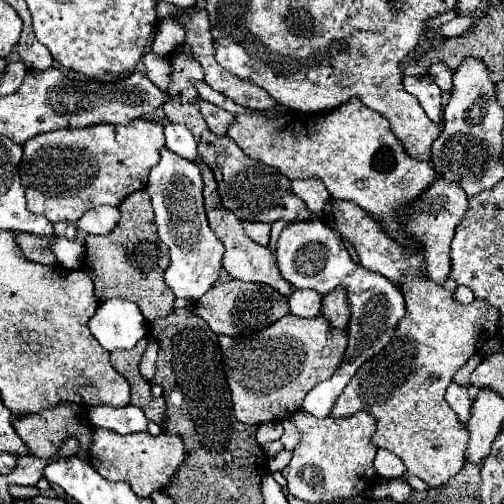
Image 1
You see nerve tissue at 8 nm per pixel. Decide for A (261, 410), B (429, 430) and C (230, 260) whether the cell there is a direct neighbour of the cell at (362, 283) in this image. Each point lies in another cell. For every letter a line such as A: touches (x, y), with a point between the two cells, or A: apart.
A: touches (333, 371)
B: touches (378, 352)
C: touches (279, 273)

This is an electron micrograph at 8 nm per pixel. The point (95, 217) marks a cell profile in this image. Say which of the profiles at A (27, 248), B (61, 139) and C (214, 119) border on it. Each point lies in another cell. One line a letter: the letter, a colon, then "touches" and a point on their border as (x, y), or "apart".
A: apart
B: touches (92, 208)
C: apart

